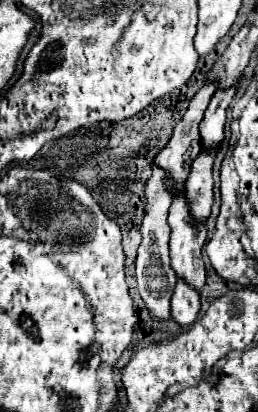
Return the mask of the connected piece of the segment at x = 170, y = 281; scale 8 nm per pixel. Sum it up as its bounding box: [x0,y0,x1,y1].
[136,165,176,321]

